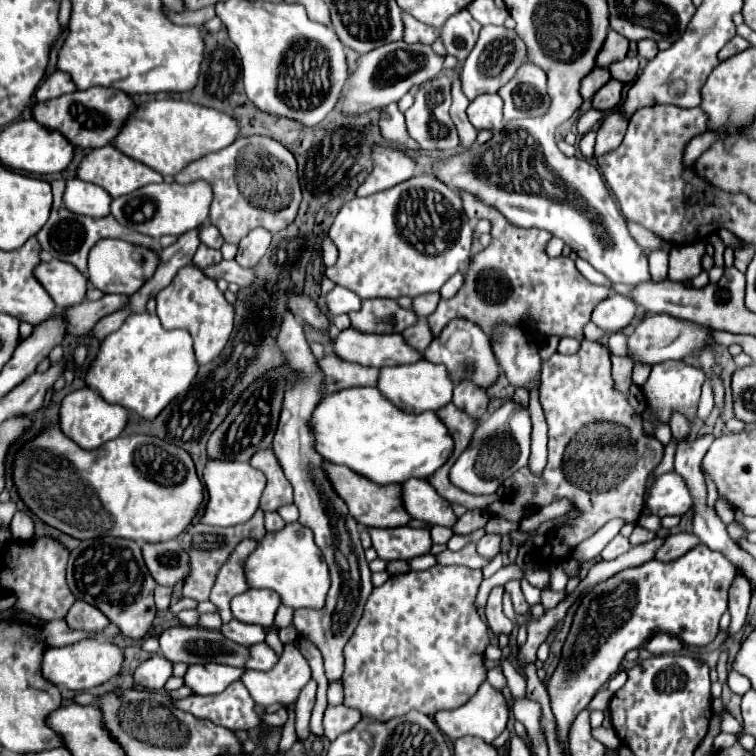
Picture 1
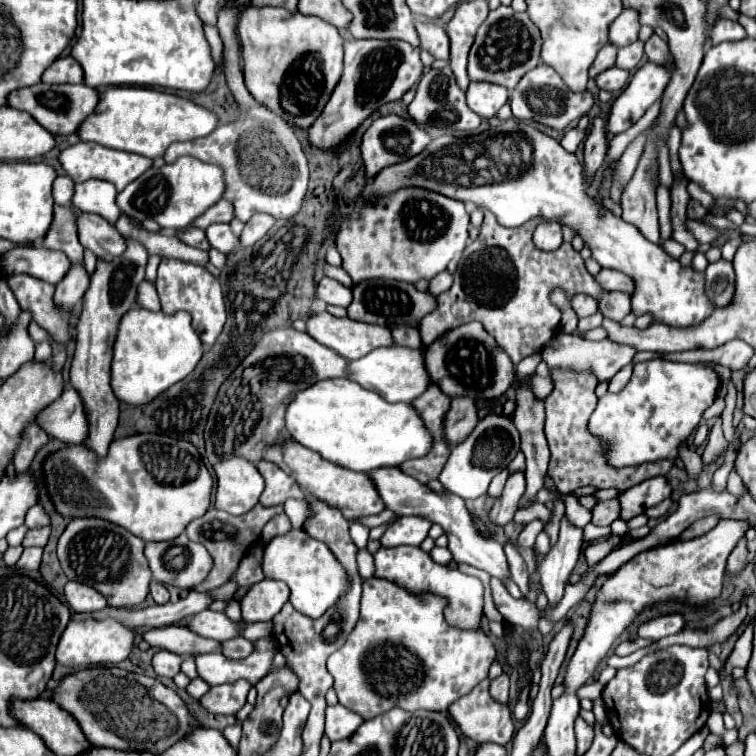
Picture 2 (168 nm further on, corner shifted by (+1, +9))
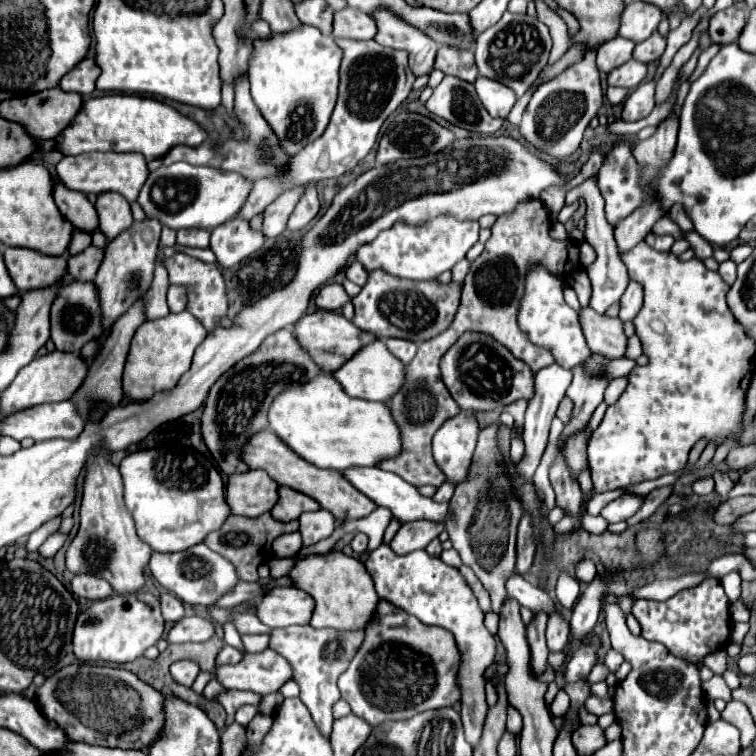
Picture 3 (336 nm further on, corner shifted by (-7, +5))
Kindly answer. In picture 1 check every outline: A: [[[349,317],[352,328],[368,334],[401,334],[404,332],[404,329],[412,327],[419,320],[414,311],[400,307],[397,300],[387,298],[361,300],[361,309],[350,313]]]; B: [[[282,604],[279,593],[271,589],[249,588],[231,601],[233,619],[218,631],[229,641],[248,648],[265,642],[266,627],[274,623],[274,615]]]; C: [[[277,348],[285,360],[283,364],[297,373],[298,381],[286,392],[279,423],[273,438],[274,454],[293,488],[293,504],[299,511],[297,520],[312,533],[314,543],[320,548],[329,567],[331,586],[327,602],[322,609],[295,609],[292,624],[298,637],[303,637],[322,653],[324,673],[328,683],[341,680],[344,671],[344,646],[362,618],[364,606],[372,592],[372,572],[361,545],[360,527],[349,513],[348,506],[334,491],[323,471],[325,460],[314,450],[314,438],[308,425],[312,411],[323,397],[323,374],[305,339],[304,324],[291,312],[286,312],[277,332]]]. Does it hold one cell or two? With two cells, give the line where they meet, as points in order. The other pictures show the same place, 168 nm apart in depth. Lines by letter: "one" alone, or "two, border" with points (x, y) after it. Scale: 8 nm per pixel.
A: one
B: two, border (233, 618), (249, 624), (265, 627)
C: one

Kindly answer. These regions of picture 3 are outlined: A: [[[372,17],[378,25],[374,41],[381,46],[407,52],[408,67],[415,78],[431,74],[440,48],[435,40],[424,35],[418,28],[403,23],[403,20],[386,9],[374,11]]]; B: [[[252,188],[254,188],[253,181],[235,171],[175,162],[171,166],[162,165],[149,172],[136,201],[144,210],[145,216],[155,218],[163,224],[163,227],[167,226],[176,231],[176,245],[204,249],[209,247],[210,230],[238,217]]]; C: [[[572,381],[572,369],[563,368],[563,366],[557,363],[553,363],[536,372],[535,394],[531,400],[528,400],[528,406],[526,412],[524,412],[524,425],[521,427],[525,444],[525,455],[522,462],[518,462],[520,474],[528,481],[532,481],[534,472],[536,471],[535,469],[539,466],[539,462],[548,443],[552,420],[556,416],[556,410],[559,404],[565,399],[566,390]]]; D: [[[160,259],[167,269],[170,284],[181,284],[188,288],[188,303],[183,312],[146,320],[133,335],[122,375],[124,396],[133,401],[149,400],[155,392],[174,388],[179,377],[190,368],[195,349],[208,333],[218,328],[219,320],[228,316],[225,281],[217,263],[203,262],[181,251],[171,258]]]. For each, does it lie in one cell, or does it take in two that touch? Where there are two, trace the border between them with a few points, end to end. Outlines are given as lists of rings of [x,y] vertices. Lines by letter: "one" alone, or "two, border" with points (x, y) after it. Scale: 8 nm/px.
A: one
B: two, border (175, 230), (183, 227), (201, 227), (209, 231)
C: one
D: two, border (186, 308), (197, 320), (208, 332)

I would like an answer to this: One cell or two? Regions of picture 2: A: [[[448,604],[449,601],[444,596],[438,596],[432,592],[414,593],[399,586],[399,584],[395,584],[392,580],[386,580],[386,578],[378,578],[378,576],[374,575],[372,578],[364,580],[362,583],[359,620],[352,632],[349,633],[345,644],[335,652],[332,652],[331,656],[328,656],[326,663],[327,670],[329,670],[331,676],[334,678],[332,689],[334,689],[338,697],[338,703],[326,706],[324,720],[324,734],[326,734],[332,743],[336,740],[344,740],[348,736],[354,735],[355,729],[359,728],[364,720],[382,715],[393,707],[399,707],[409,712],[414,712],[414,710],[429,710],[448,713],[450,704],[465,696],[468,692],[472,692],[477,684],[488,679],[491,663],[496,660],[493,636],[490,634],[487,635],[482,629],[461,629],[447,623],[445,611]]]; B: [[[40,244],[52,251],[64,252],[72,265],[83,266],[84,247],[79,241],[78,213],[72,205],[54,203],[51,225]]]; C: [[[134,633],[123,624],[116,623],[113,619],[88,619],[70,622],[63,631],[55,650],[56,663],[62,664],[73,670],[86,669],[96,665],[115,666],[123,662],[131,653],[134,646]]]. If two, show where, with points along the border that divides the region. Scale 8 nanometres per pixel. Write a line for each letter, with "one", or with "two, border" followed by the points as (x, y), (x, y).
A: two, border (337, 703), (349, 707), (364, 719)
B: one
C: one

